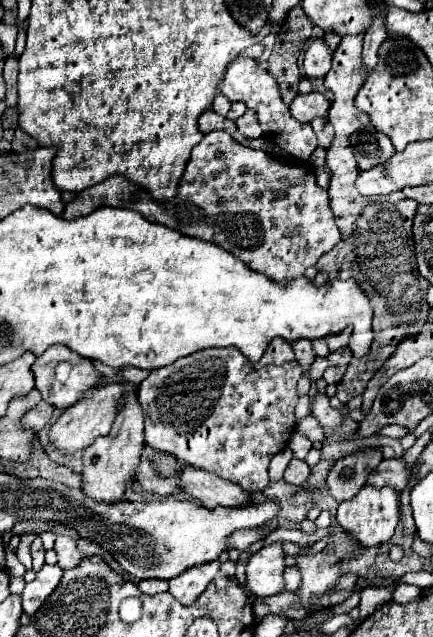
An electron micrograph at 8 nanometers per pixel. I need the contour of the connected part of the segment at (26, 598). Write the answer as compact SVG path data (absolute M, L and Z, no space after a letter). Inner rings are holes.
M44 565L36 573L36 579L28 583L22 593L22 607L26 615L32 617L38 611L38 607L46 601L46 597L60 583L60 577L62 577L62 569L58 565Z

